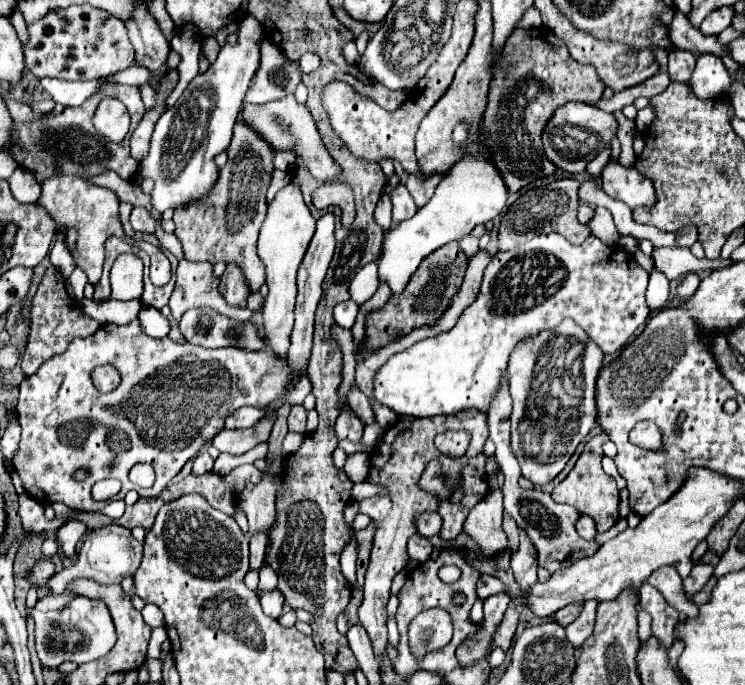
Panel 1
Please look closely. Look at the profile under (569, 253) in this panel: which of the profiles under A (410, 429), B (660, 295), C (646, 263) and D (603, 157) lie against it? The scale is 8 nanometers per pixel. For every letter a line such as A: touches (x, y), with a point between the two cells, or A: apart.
A: touches (453, 413)
B: touches (645, 295)
C: touches (639, 265)
D: apart

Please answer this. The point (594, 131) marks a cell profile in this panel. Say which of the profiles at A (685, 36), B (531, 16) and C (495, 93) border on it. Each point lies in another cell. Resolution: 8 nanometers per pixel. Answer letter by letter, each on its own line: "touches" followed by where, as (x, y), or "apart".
A: apart
B: apart
C: touches (546, 126)

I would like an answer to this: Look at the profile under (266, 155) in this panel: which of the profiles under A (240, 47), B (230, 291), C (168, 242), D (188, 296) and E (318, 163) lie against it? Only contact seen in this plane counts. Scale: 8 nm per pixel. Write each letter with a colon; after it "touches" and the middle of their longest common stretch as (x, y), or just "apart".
A: touches (203, 195)
B: touches (243, 274)
C: touches (180, 244)
D: touches (198, 261)
E: touches (258, 132)

